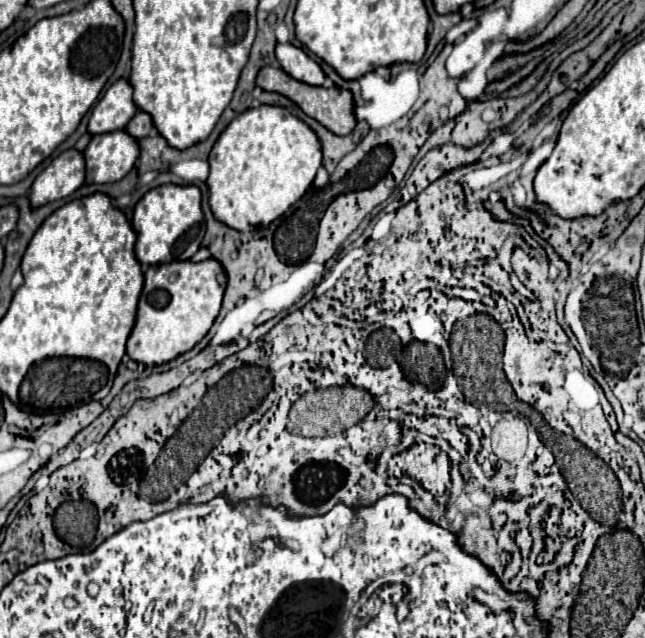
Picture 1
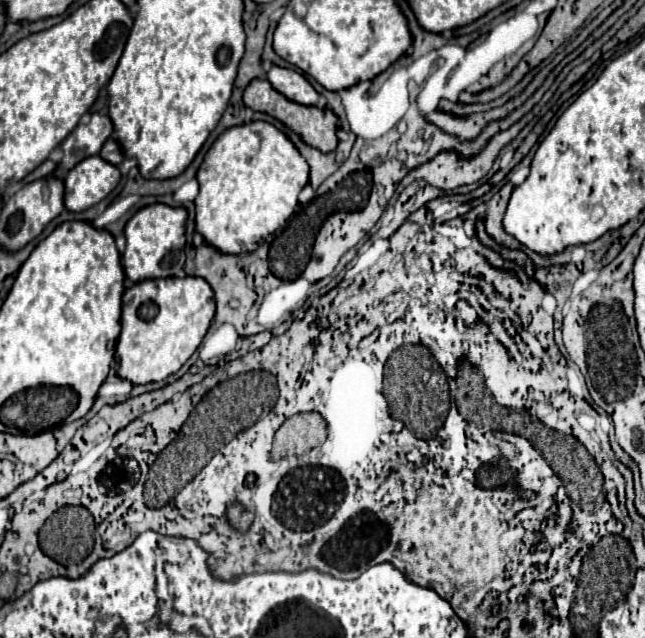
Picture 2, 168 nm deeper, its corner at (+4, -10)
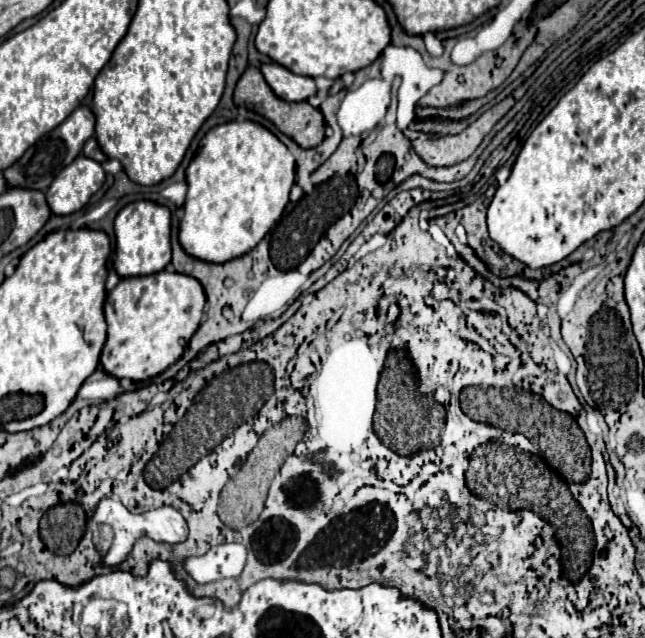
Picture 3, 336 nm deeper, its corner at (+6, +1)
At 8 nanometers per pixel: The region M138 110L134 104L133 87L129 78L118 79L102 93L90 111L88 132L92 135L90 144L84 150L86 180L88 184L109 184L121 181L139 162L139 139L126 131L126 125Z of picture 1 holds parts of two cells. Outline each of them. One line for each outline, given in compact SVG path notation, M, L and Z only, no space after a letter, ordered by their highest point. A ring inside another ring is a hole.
M122 77L95 102L89 115L88 132L93 136L124 129L137 111L132 84L129 78Z
M126 128L109 133L93 135L84 150L86 160L86 180L88 184L109 184L121 181L139 162L139 139L132 137Z

